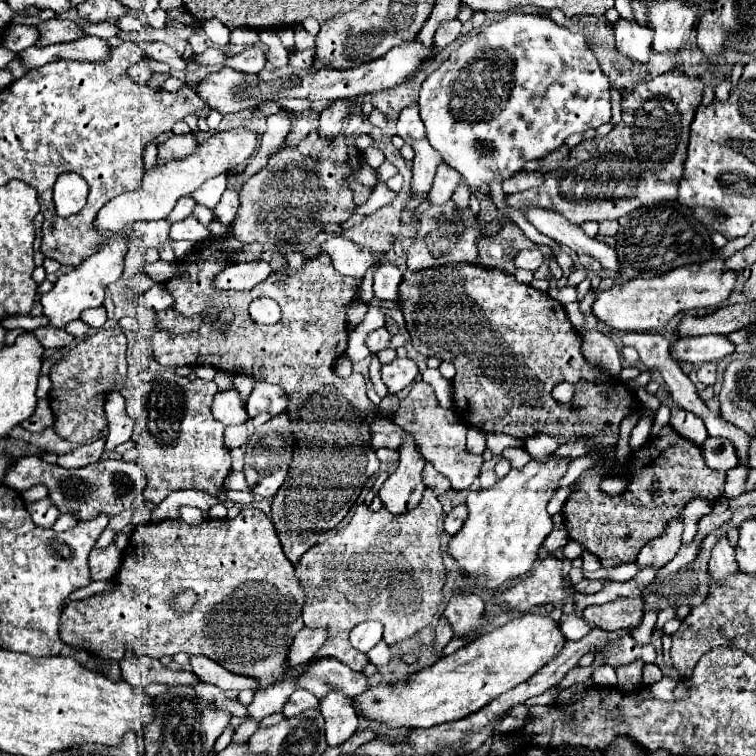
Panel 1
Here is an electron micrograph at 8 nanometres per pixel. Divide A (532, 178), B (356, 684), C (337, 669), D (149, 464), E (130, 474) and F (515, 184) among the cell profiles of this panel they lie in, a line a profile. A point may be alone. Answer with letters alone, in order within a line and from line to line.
A F
B C
D
E

